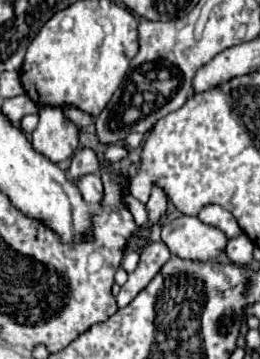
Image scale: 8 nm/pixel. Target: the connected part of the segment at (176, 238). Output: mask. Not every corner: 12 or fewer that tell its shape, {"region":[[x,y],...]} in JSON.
{"region":[[194,216],[164,224],[160,240],[172,256],[218,258],[222,230]]}

